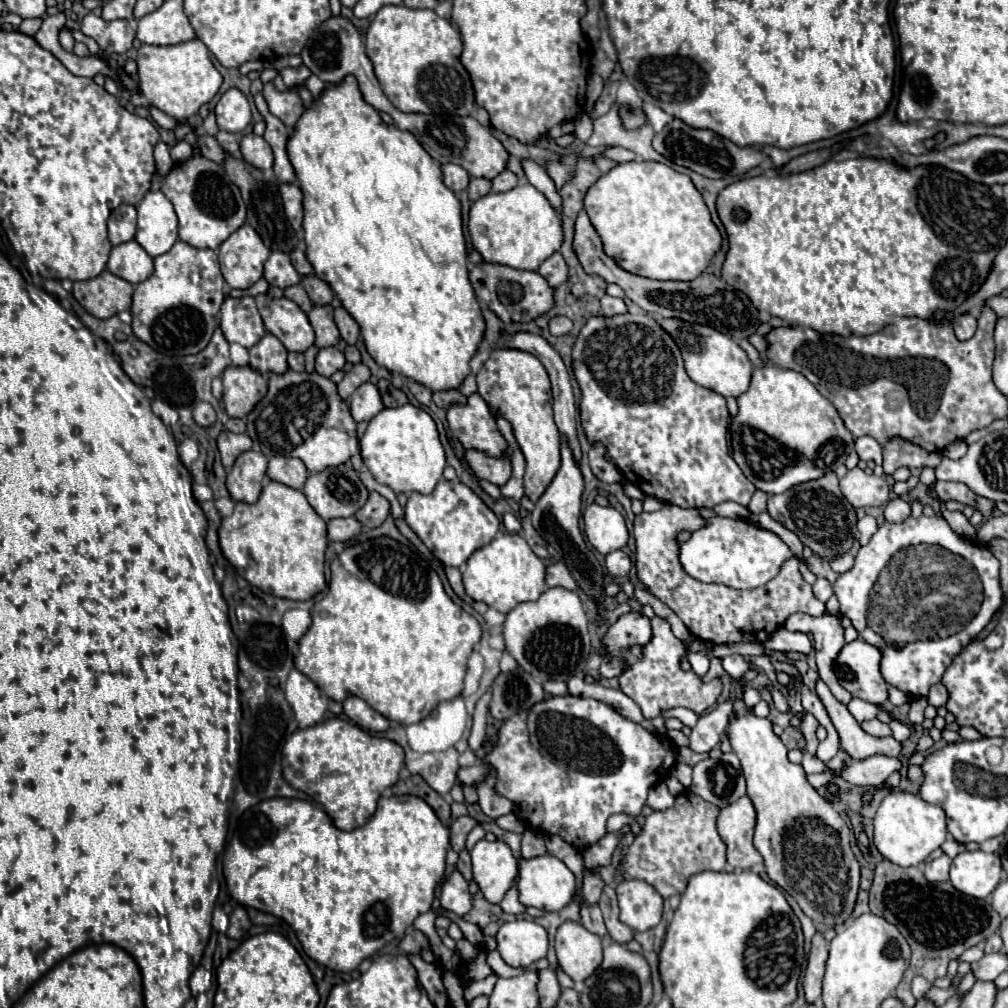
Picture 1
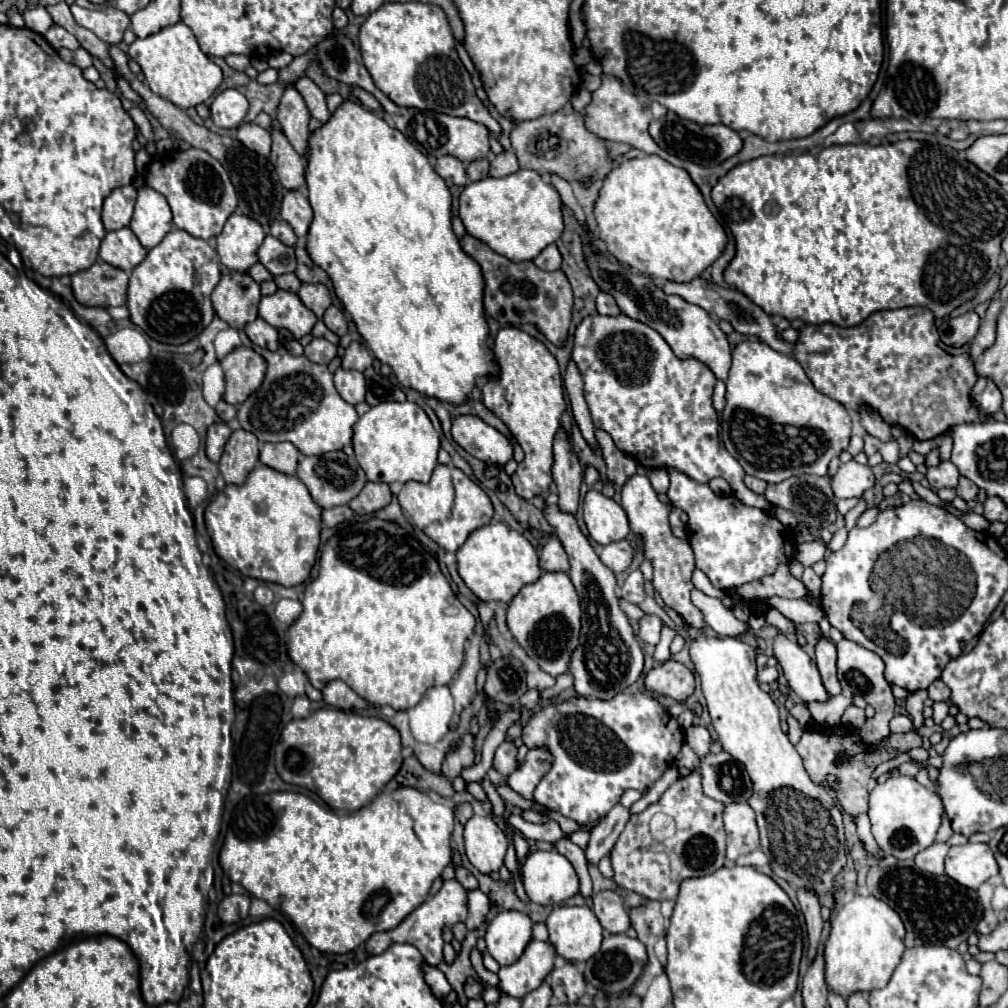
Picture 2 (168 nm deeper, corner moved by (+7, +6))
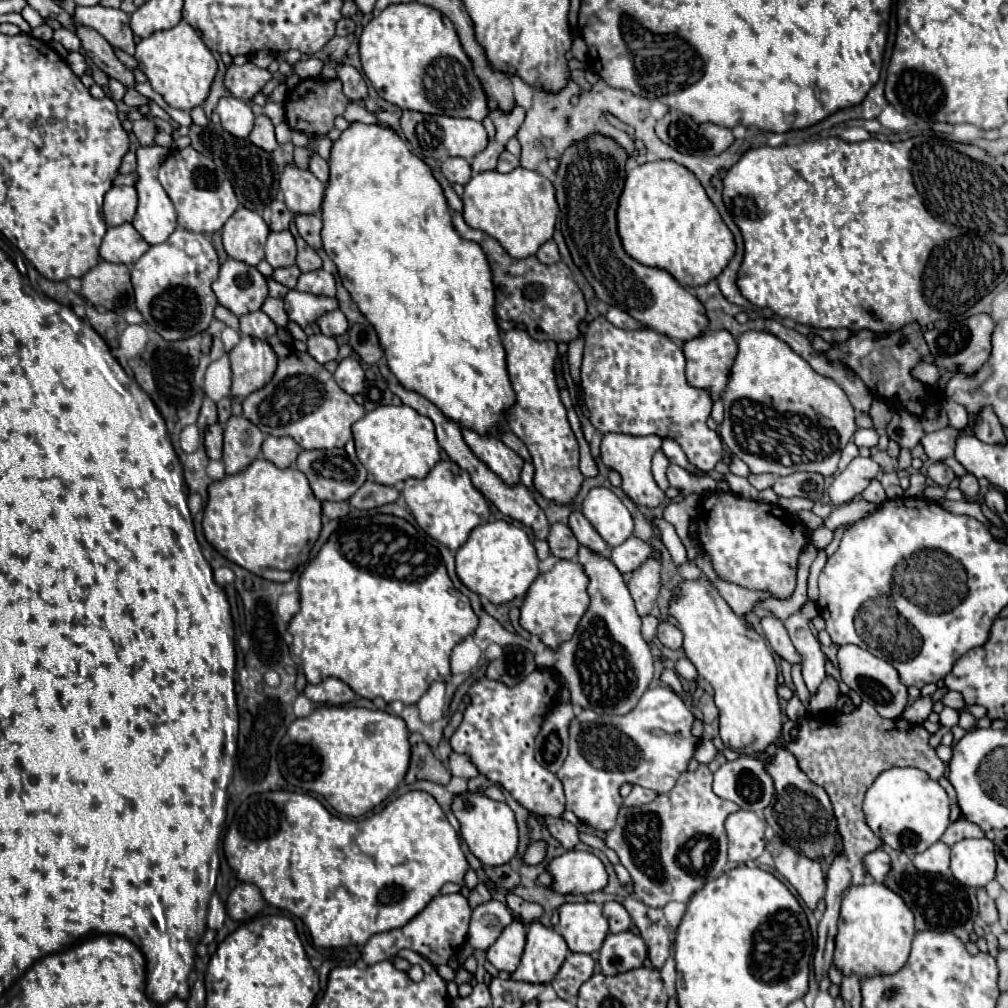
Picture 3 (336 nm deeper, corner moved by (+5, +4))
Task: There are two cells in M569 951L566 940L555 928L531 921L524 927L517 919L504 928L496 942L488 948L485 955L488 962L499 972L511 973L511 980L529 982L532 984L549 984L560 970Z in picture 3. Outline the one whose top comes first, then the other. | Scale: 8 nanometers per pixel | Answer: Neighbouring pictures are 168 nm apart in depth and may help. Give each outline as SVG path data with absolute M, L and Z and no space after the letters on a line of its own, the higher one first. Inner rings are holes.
M517 919L504 928L496 942L485 955L488 962L499 972L513 973L520 965L526 943L526 927Z
M531 921L526 927L526 943L518 969L511 980L549 984L560 970L569 951L566 940L555 928Z

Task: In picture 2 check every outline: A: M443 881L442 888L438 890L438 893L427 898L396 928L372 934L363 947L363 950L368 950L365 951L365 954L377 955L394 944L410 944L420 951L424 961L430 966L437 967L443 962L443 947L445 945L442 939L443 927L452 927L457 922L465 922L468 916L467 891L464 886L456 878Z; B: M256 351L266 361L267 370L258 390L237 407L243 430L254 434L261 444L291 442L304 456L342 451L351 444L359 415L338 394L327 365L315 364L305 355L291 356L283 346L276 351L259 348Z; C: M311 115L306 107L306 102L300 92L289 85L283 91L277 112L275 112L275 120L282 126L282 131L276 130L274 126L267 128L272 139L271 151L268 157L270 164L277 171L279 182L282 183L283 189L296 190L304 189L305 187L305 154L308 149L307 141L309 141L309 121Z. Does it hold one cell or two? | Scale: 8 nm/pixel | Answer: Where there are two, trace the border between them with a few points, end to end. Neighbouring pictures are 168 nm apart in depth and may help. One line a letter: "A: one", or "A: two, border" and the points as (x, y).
A: one
B: one
C: two, border (280, 131), (290, 144), (303, 158)

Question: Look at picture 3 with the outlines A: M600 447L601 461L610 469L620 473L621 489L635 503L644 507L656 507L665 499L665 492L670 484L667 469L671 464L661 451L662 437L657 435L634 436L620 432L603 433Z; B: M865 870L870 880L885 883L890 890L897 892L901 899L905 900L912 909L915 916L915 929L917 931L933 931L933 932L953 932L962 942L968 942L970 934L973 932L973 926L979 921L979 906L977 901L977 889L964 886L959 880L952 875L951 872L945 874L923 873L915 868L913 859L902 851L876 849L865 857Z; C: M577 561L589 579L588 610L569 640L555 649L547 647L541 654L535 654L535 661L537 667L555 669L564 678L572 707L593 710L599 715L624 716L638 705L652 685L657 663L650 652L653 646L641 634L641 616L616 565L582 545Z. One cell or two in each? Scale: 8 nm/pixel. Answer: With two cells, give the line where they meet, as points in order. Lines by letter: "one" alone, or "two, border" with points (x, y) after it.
A: two, border (660, 449), (651, 457), (650, 468), (653, 480), (663, 491)
B: two, border (888, 850), (891, 867), (884, 879), (885, 882)
C: one

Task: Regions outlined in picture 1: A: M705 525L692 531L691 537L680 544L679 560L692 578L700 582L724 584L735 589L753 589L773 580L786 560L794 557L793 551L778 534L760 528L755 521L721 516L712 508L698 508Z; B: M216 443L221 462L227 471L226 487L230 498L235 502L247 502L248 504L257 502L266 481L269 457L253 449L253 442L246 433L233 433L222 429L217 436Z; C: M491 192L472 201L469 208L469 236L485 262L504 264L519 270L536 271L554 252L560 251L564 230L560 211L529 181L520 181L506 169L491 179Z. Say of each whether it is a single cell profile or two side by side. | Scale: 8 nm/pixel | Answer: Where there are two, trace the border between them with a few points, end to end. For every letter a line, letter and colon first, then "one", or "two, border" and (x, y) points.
A: one
B: two, border (252, 449), (244, 451), (232, 463), (227, 472)
C: two, border (520, 181), (515, 187), (509, 188), (506, 191), (491, 191)

